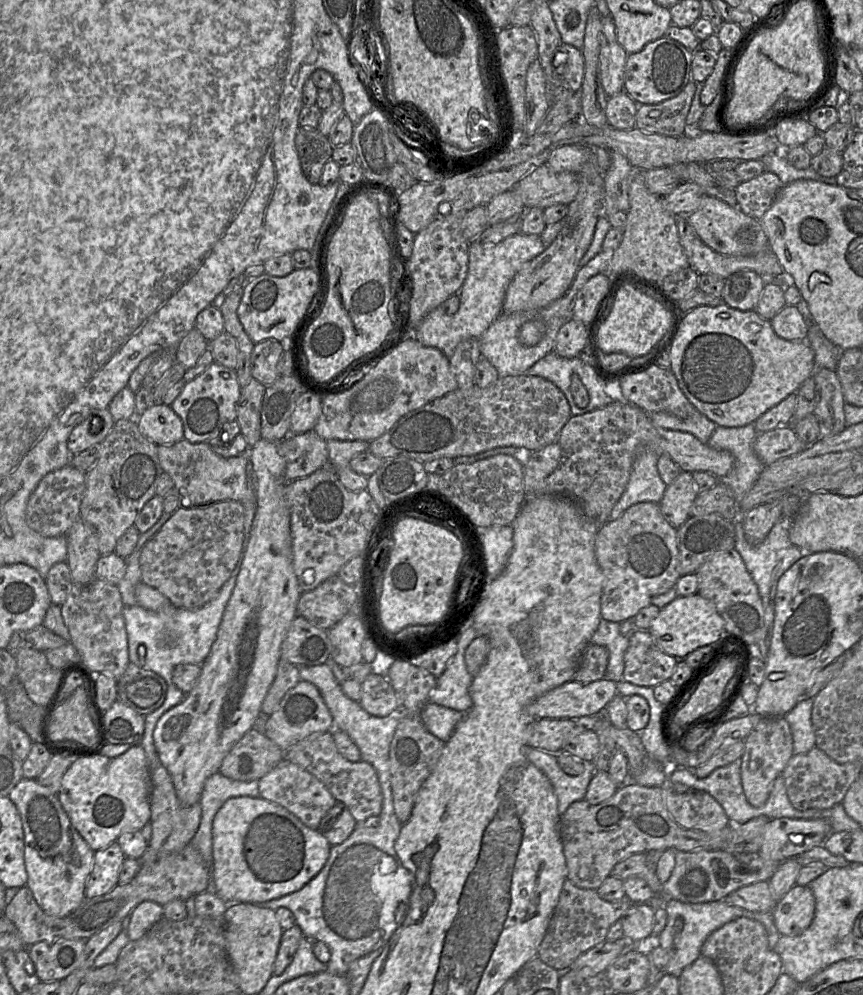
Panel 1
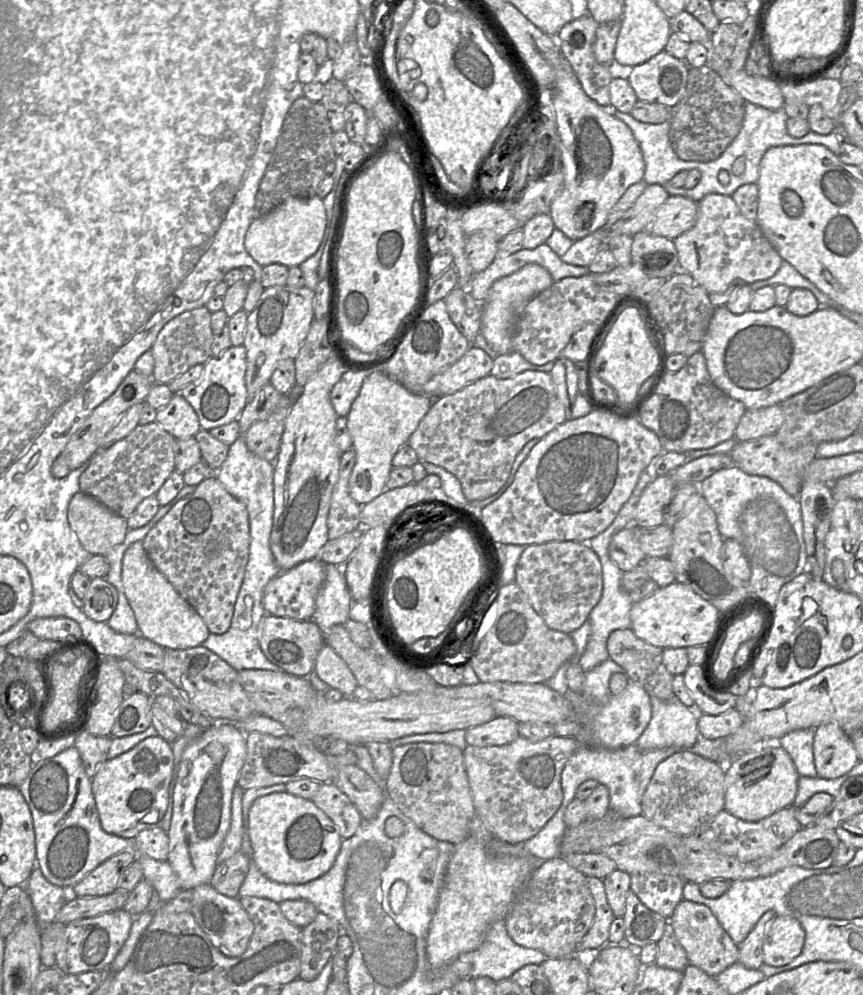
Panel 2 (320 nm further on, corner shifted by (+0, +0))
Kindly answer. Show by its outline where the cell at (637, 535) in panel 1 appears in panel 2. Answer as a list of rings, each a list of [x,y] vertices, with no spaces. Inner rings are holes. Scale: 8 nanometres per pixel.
[[[631,524],[617,532],[609,544],[611,560],[623,571],[634,569],[646,558],[645,553],[636,541],[634,524]]]

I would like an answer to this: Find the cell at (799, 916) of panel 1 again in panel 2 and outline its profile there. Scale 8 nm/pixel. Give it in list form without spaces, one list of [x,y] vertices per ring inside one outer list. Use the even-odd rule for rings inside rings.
[[[776,916],[767,928],[763,944],[763,962],[780,967],[798,957],[805,943],[800,922],[789,916]]]

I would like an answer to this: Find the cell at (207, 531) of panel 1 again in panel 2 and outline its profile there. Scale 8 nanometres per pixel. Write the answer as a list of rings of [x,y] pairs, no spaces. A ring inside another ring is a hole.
[[[215,475],[177,502],[143,539],[144,549],[155,566],[179,595],[201,616],[210,633],[223,634],[231,625],[235,603],[249,560],[250,525],[245,504],[232,496]]]

